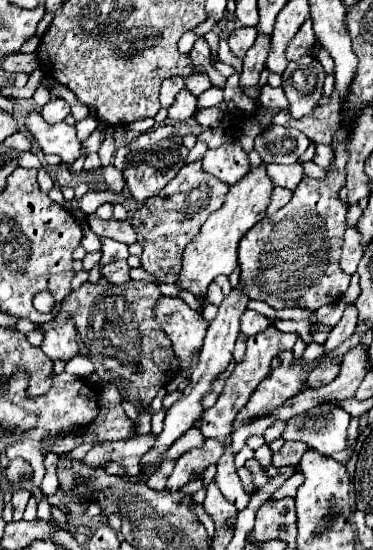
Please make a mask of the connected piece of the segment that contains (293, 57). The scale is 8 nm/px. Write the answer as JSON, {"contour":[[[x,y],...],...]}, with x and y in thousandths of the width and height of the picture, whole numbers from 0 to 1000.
{"contour":[[[820,35],[815,45],[804,49],[799,64],[777,75],[777,82],[772,82],[772,89],[767,89],[767,104],[772,104],[777,111],[799,111],[810,100],[836,100],[836,104],[847,104],[847,100],[842,100],[847,89],[853,89],[853,75],[847,75],[842,56],[836,56],[836,38]]]}

